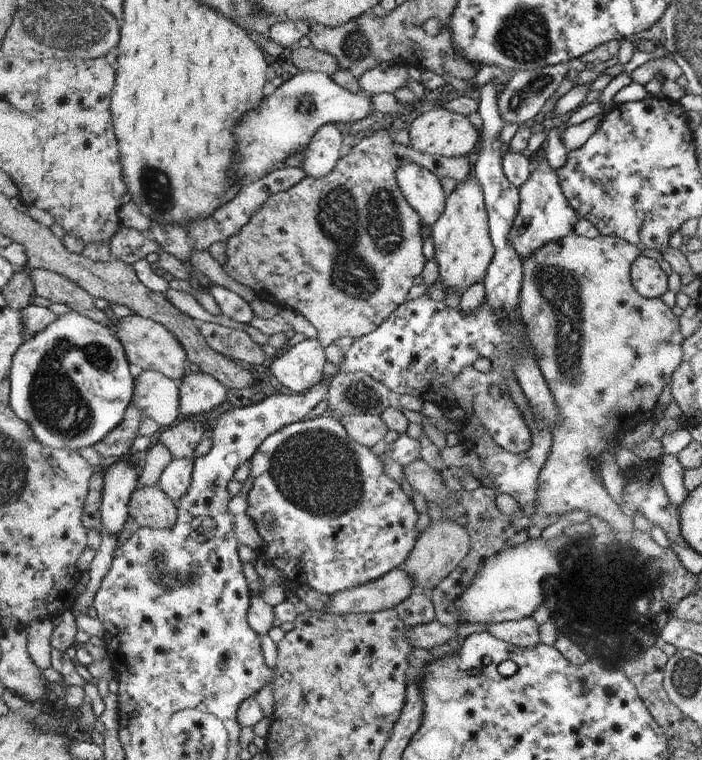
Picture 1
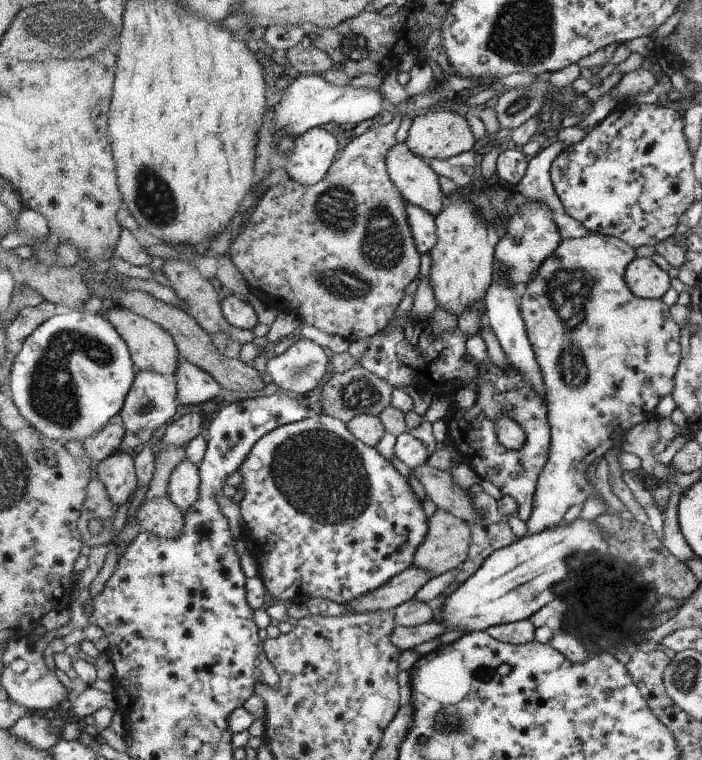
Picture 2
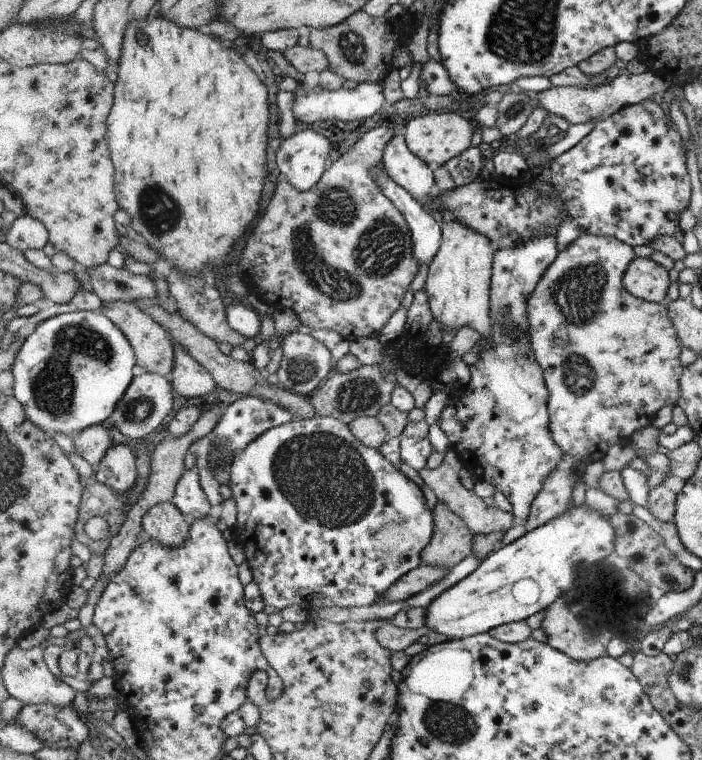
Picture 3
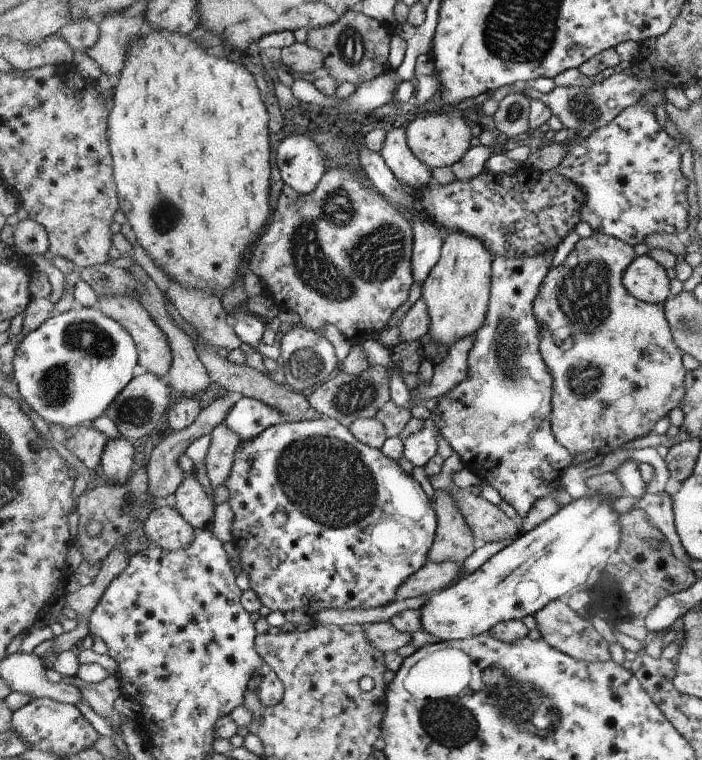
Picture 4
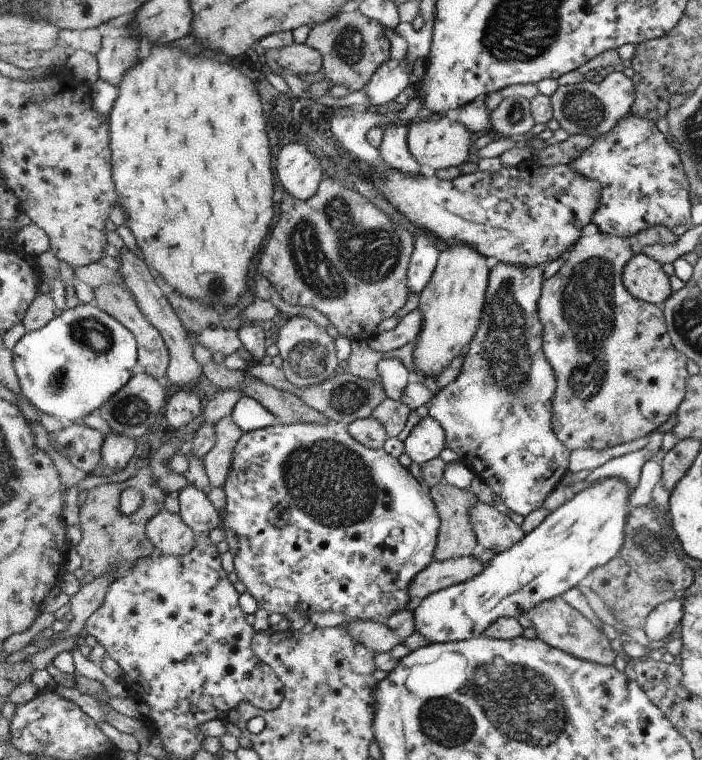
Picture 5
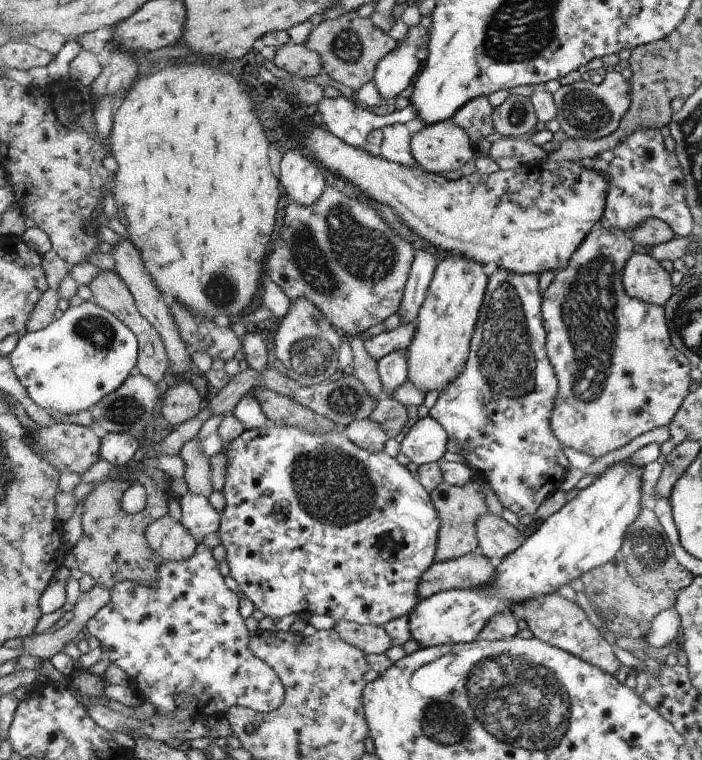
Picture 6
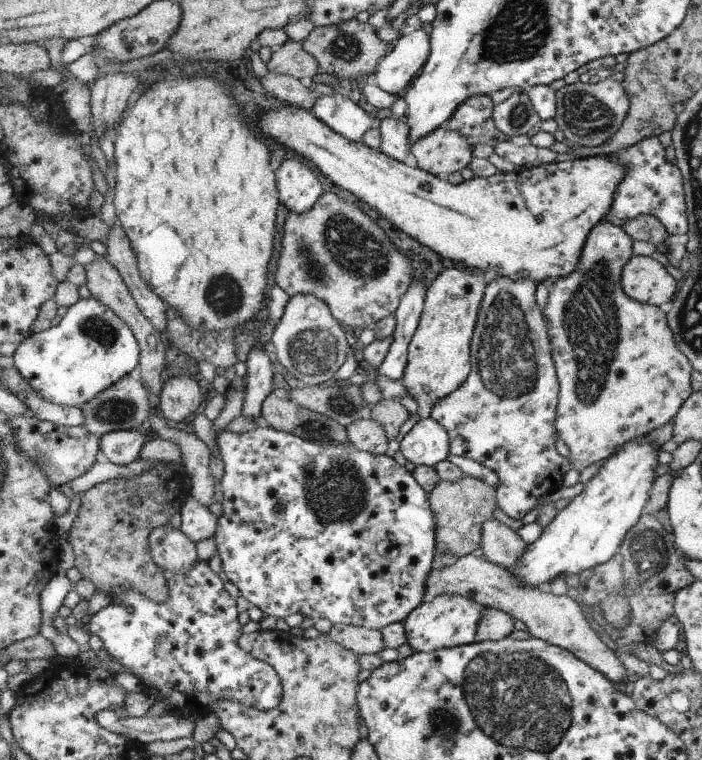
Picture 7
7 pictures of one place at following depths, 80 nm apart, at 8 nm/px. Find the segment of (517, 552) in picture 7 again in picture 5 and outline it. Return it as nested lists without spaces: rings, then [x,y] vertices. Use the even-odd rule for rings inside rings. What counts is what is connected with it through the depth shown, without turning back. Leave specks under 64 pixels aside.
[[[480,500],[470,508],[469,517],[479,548],[500,553],[520,542],[525,536],[520,525],[504,516],[494,506],[484,504]]]

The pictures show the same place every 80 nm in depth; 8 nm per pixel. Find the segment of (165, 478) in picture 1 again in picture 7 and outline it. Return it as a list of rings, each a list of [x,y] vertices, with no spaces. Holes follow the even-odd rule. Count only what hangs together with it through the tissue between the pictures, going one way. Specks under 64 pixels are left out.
[[[186,495],[180,513],[182,515],[180,529],[194,543],[214,537],[219,518],[210,512],[208,506],[202,506],[196,498]]]

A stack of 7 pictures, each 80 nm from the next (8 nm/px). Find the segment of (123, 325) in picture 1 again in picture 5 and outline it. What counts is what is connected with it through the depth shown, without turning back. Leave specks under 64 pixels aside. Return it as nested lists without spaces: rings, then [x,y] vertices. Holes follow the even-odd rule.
[[[104,284],[104,286],[98,286],[98,288],[94,290],[94,295],[94,304],[98,309],[102,309],[108,313],[109,316],[120,321],[125,328],[128,328],[130,332],[133,333],[133,336],[137,337],[138,353],[140,354],[138,365],[141,372],[146,372],[150,374],[150,376],[154,376],[156,380],[165,379],[168,376],[170,363],[169,348],[161,336],[161,333],[154,328],[149,318],[138,308],[137,300],[133,294],[130,293],[130,290],[121,284]]]

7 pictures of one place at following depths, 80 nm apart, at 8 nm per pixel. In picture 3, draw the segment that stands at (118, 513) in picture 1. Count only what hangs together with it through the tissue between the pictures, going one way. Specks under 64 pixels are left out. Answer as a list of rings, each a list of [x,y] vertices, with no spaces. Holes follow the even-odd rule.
[[[114,444],[105,452],[101,463],[95,467],[92,480],[110,485],[116,492],[126,494],[137,481],[135,460],[128,444]]]

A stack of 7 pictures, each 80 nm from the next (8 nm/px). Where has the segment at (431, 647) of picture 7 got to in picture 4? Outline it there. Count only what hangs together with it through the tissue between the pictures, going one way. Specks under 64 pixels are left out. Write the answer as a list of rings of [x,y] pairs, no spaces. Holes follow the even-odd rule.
[[[591,491],[589,495],[562,506],[557,515],[531,532],[522,532],[474,573],[462,577],[457,583],[438,591],[438,594],[431,594],[428,602],[420,609],[422,629],[441,641],[470,639],[489,632],[498,623],[534,615],[554,600],[566,597],[582,582],[586,582],[593,570],[604,568],[608,558],[619,548],[620,516],[610,504],[610,497],[613,496]]]

